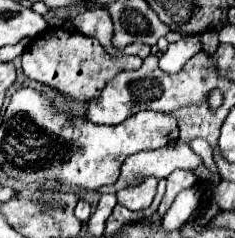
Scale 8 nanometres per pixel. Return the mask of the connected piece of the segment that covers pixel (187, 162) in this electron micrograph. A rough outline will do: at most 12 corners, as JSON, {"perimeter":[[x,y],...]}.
{"perimeter":[[177,140],[129,156],[117,182],[98,192],[117,193],[137,178],[167,178],[193,171],[202,159]]}

